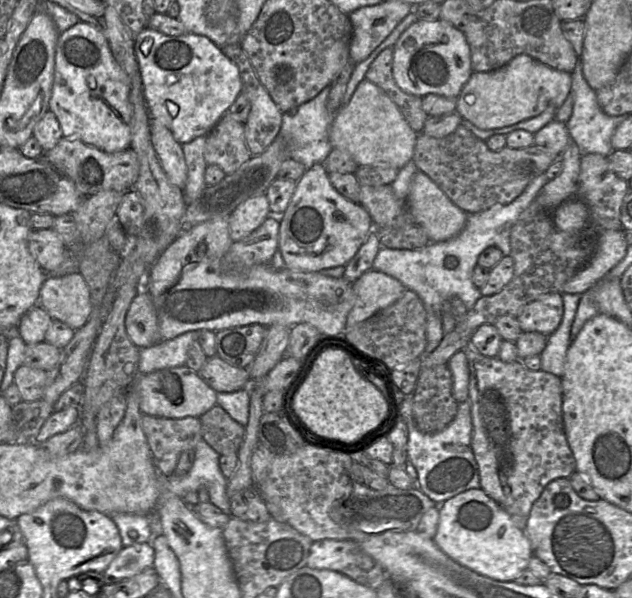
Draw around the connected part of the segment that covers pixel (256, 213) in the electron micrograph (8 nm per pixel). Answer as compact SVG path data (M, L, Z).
M265 194L251 197L241 203L228 218L229 233L233 242L248 237L269 217L269 201Z

